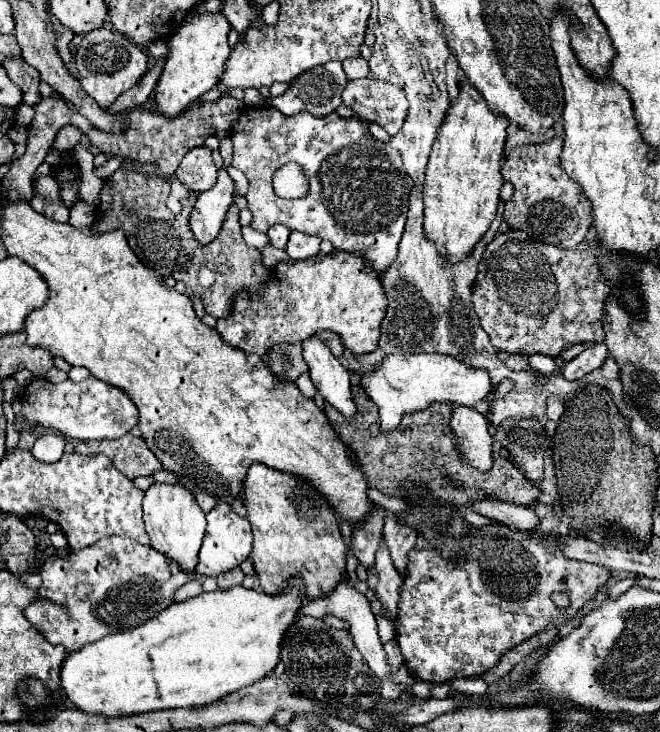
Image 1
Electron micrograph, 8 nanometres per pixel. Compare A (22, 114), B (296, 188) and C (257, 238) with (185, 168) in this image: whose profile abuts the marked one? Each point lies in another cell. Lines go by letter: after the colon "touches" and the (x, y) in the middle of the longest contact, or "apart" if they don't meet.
A: apart
B: apart
C: apart

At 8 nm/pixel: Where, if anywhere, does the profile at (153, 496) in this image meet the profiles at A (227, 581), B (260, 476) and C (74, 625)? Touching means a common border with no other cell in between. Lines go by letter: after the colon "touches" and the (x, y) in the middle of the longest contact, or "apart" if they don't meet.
A: apart
B: apart
C: touches (170, 559)

